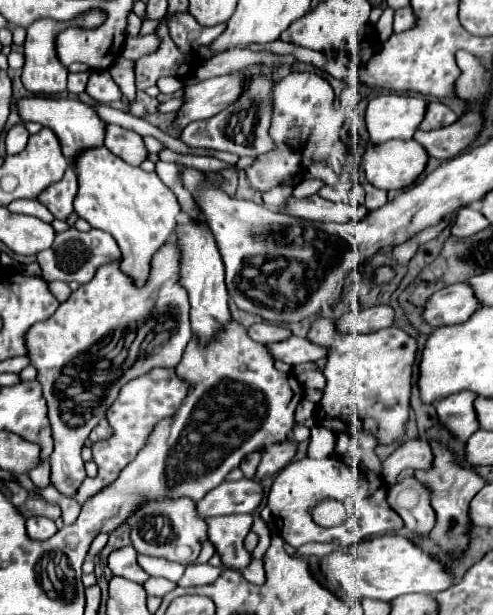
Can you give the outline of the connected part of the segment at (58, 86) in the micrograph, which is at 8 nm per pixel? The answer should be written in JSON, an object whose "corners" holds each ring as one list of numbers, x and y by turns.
{"corners":[[38,20,28,28,24,42,24,72,22,84,32,94,60,94,66,90,68,70,60,64,54,50,56,32,64,28,62,22]]}

